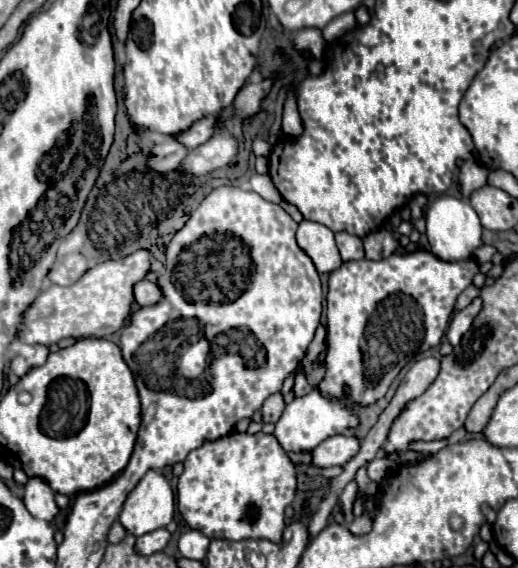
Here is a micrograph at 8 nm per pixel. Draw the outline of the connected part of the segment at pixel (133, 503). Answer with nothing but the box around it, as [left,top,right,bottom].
[120,471,174,537]

